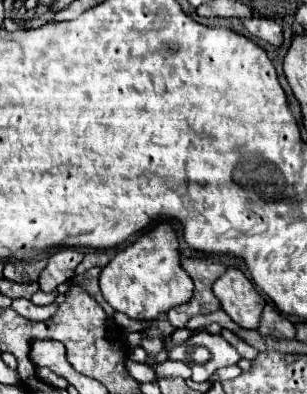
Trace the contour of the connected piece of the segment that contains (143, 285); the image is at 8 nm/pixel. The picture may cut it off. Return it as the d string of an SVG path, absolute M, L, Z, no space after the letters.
M158 222L136 242L120 250L100 274L100 288L106 302L134 320L156 320L170 308L180 306L192 298L192 278L180 266L178 236L172 222Z

